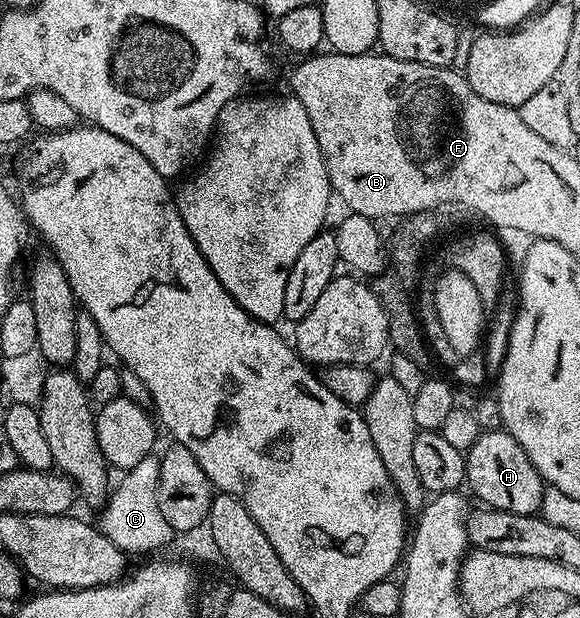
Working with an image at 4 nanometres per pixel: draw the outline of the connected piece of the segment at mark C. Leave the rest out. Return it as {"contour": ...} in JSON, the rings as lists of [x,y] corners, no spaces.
{"contour":[[[149,455],[139,462],[139,466],[128,469],[124,473],[121,485],[110,491],[103,507],[100,509],[101,521],[99,527],[101,533],[115,546],[119,546],[122,552],[145,552],[148,548],[161,548],[169,539],[175,536],[171,526],[163,518],[159,510],[159,497],[157,497],[157,483],[160,478],[160,462],[156,455]]]}

